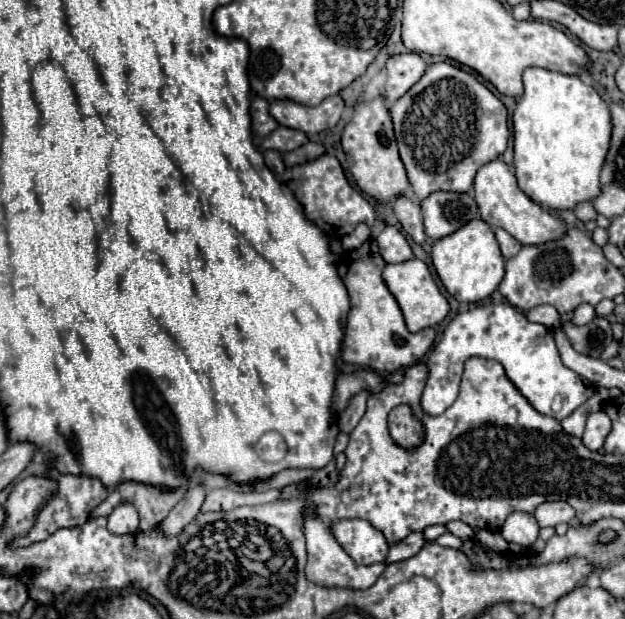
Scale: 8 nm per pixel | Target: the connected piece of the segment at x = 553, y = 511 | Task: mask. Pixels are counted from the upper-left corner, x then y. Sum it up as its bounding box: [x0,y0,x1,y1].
[534,501,574,527]

